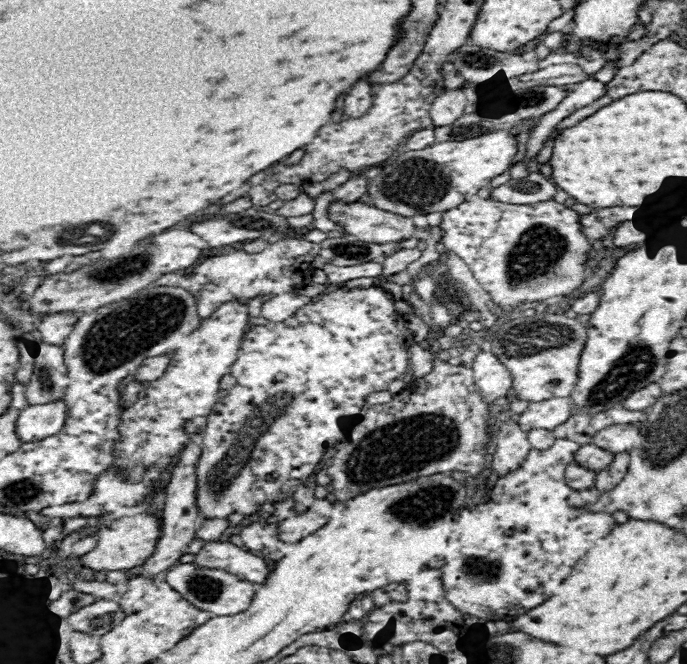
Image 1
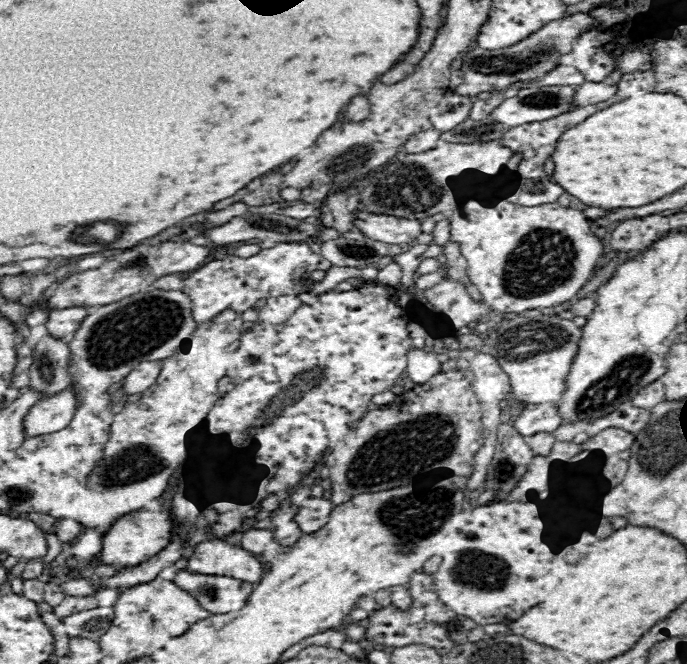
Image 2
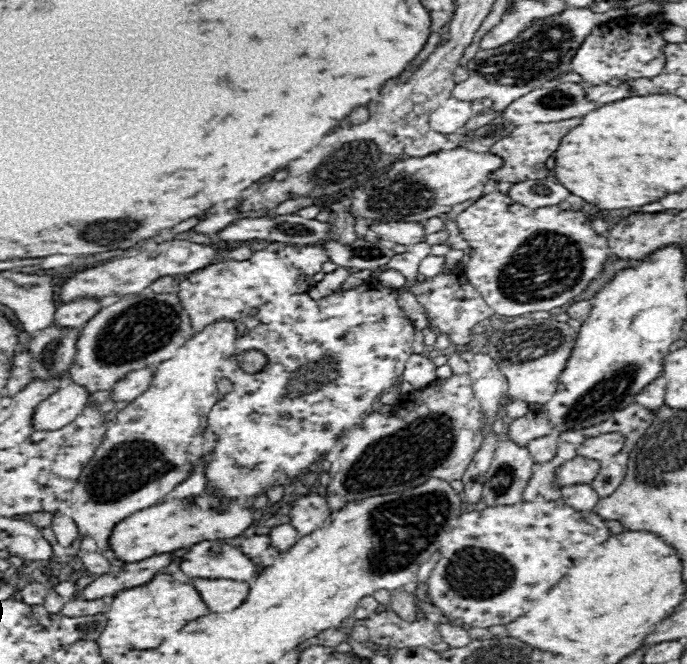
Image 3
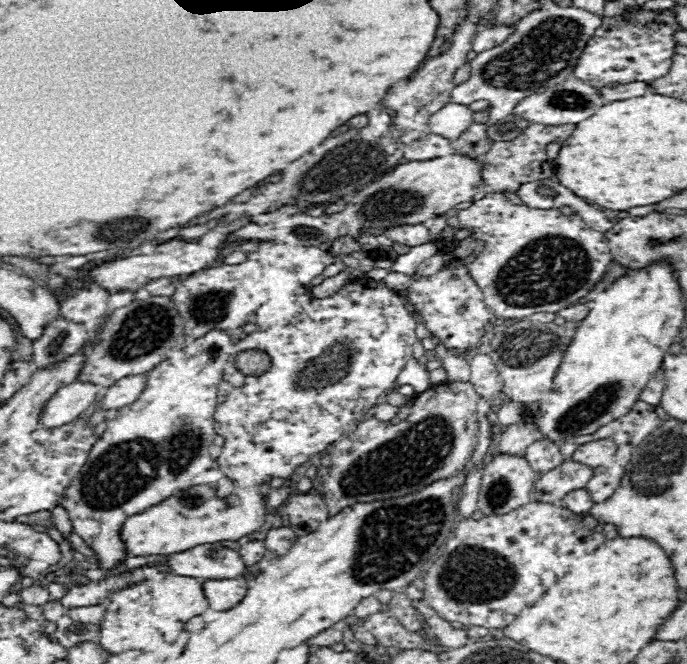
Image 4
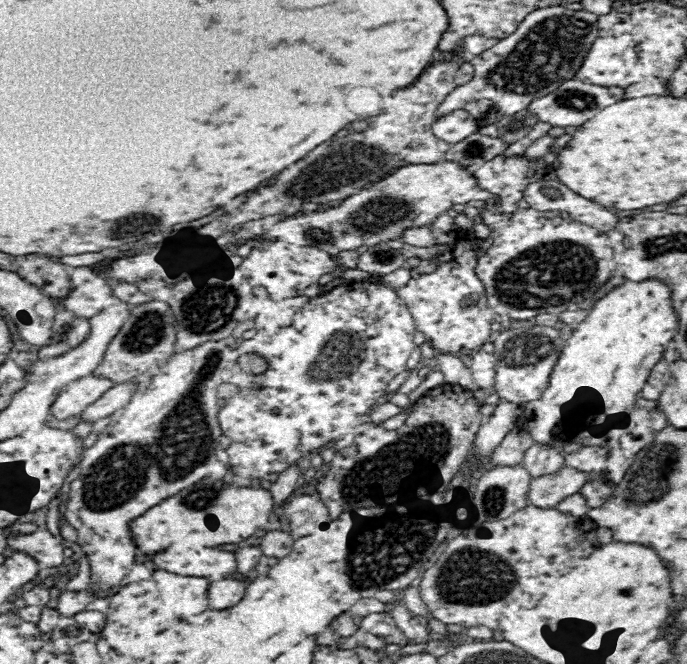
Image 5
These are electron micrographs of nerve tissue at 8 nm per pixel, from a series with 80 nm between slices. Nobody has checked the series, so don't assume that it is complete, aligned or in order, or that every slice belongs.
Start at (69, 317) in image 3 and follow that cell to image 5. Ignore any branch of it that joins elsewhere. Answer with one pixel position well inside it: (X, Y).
(92, 294)

